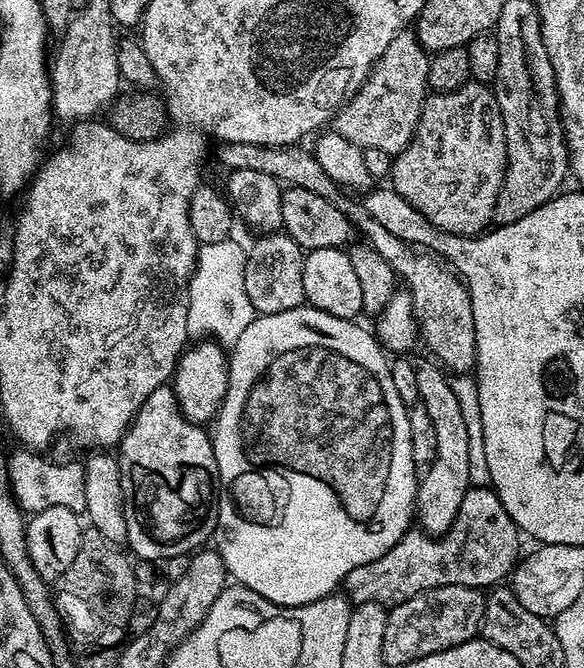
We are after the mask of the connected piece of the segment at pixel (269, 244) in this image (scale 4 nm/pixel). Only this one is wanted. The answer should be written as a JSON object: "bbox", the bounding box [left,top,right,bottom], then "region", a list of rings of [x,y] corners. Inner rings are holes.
{"bbox":[245,230,306,314],"region":[[[283,230],[270,232],[256,238],[247,249],[245,258],[246,295],[256,314],[278,314],[282,310],[294,310],[305,303],[302,290],[302,266],[306,252],[287,236]]]}

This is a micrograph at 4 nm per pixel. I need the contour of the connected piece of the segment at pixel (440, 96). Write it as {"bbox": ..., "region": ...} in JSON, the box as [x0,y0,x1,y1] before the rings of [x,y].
{"bbox":[390,82,507,236],"region":[[[469,82],[458,86],[458,90],[432,92],[425,99],[416,133],[407,148],[403,148],[392,161],[390,187],[402,194],[414,210],[430,218],[433,228],[455,236],[474,236],[483,233],[493,223],[494,206],[498,202],[507,165],[502,110],[498,110],[495,91],[489,85]]]}

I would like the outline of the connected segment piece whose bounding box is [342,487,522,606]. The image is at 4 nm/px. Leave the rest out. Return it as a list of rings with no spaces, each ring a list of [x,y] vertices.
[[[469,487],[466,498],[462,498],[458,518],[452,523],[450,530],[446,530],[444,536],[430,536],[423,530],[405,532],[404,537],[389,552],[382,554],[382,558],[378,558],[374,562],[366,562],[366,566],[354,566],[354,570],[350,570],[350,574],[346,574],[342,588],[353,605],[374,602],[385,606],[401,604],[426,590],[442,586],[461,584],[488,590],[499,585],[503,581],[500,579],[504,575],[505,579],[516,567],[518,557],[521,555],[520,540],[522,541],[522,533],[510,518],[510,514],[506,514],[496,491],[492,488]]]

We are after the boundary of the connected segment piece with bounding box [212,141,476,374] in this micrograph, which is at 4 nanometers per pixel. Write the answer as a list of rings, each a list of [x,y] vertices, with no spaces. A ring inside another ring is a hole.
[[[219,141],[213,149],[213,157],[225,167],[227,171],[234,169],[244,170],[257,170],[264,174],[270,174],[275,176],[281,183],[292,185],[293,187],[300,187],[306,190],[313,191],[314,194],[321,195],[326,199],[326,202],[333,203],[347,216],[351,221],[355,231],[361,236],[371,247],[381,254],[382,258],[386,259],[386,262],[390,263],[390,266],[395,270],[397,277],[406,284],[407,290],[411,302],[412,311],[415,314],[417,329],[421,338],[421,341],[430,348],[433,356],[441,365],[444,365],[451,373],[454,374],[466,374],[469,373],[476,364],[476,331],[474,330],[474,316],[473,316],[473,304],[470,302],[469,292],[467,285],[449,268],[446,267],[439,259],[436,259],[429,253],[420,251],[411,245],[405,243],[404,240],[397,238],[394,234],[390,233],[390,230],[383,228],[383,225],[379,225],[370,212],[366,210],[363,201],[356,199],[353,195],[350,195],[347,191],[344,191],[340,187],[340,184],[334,182],[330,178],[326,170],[322,169],[319,165],[315,153],[311,149],[300,148],[304,147],[298,144],[284,145],[282,147],[270,147],[268,145],[256,144],[256,143],[226,143]]]

